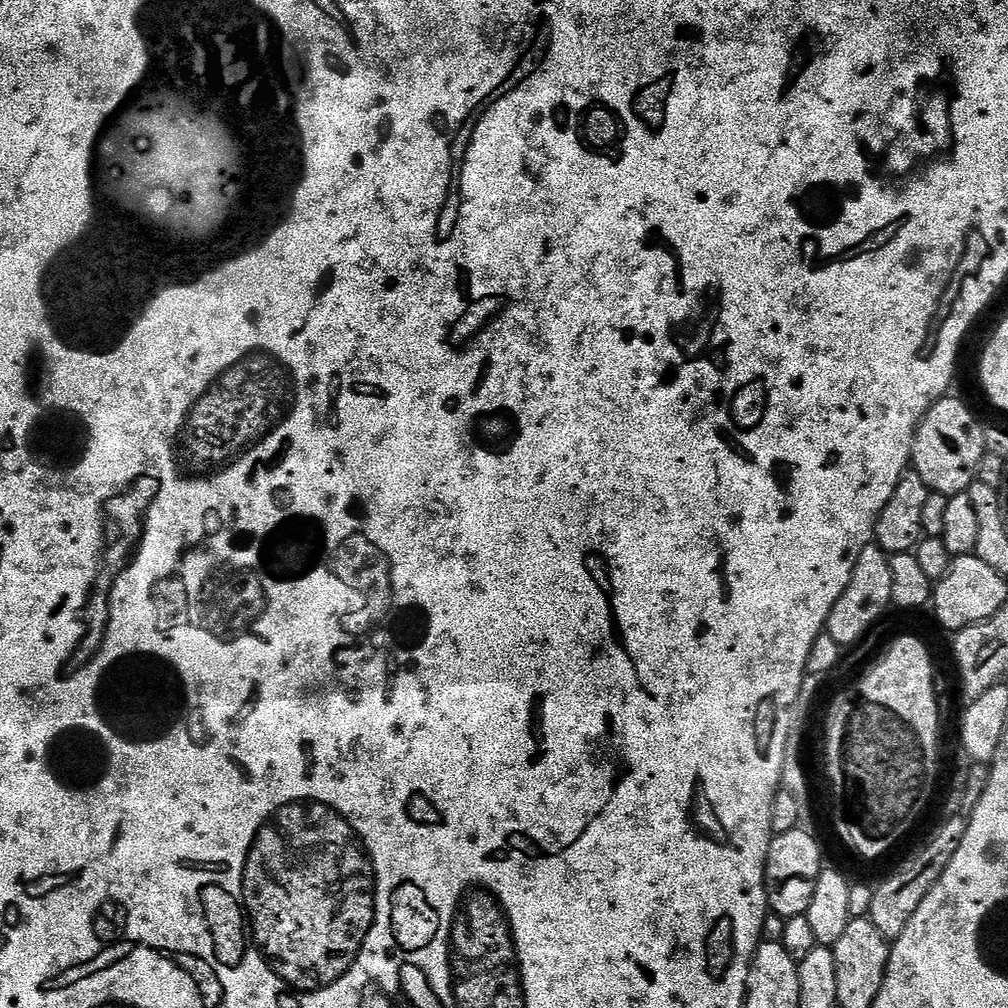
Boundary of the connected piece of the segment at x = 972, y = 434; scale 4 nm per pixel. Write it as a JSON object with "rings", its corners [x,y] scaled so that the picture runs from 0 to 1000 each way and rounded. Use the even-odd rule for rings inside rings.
{"rings":[[[940,396],[930,397],[909,425],[903,460],[922,486],[942,493],[959,488],[966,479],[970,472],[968,467],[978,453],[978,445],[977,422],[968,418],[967,411],[954,398]]]}

